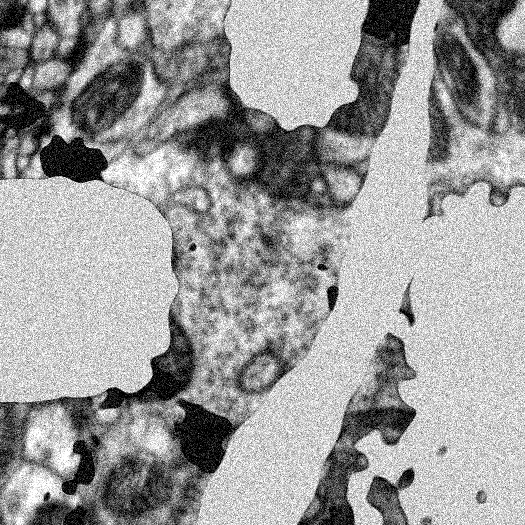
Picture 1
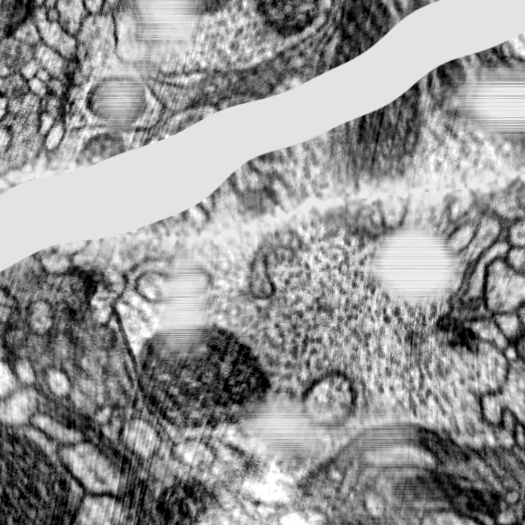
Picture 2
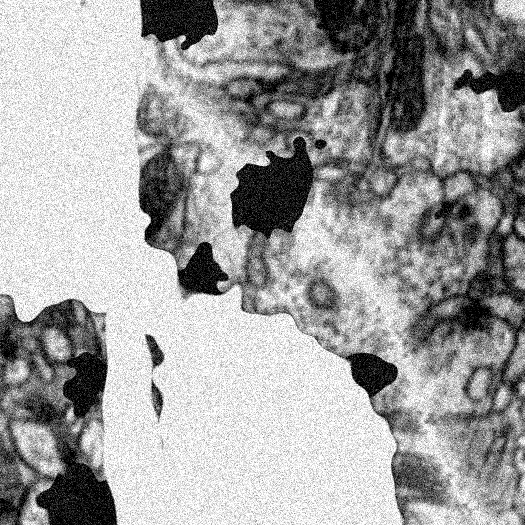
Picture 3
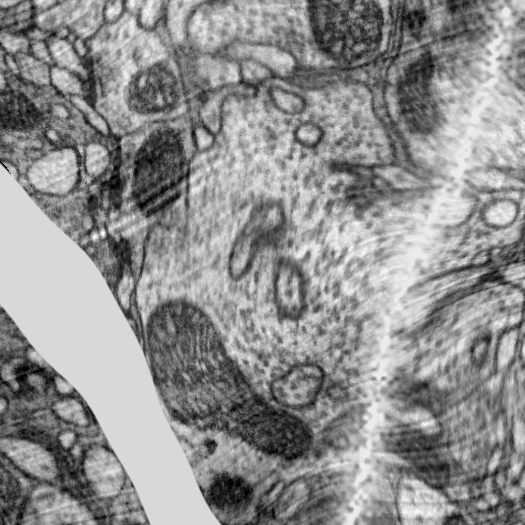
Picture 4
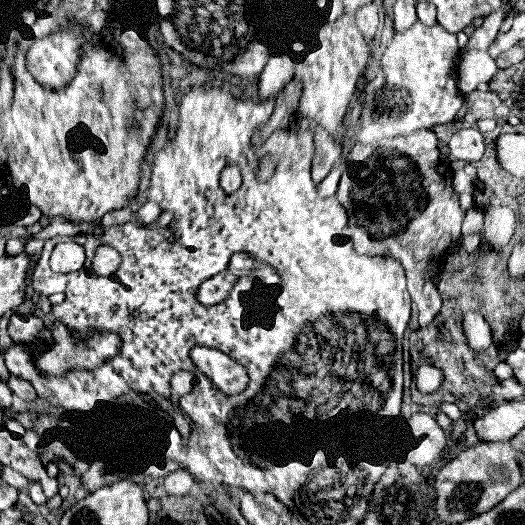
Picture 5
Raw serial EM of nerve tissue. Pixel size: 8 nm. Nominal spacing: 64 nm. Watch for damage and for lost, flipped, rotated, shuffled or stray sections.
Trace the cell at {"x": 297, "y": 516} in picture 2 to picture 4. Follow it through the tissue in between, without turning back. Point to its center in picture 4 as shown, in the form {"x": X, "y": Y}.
{"x": 289, "y": 504}

